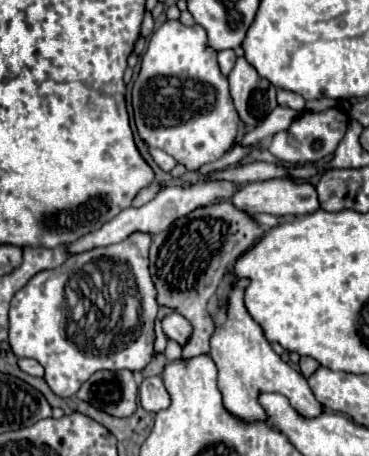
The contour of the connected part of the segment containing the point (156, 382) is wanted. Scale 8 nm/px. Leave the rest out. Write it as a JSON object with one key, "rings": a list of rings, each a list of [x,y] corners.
{"rings":[[[160,376],[144,378],[138,392],[140,392],[140,404],[148,412],[158,412],[158,410],[164,410],[170,406],[170,396],[168,396]]]}

